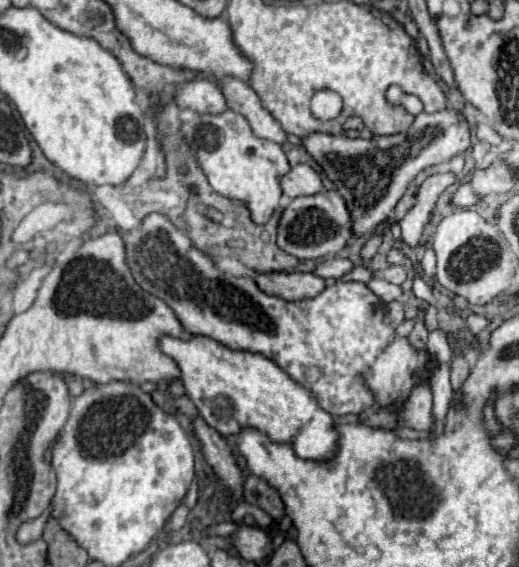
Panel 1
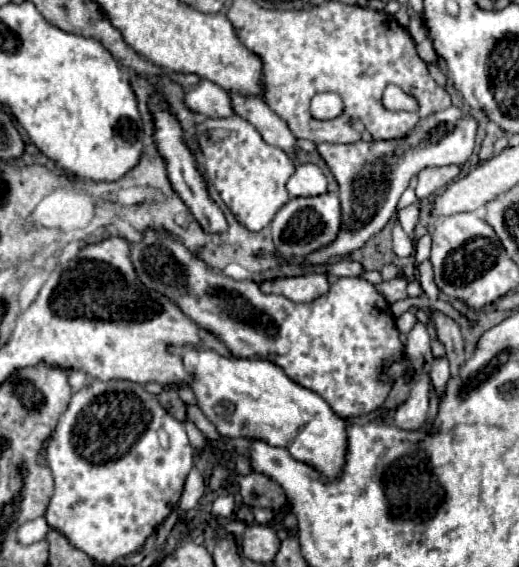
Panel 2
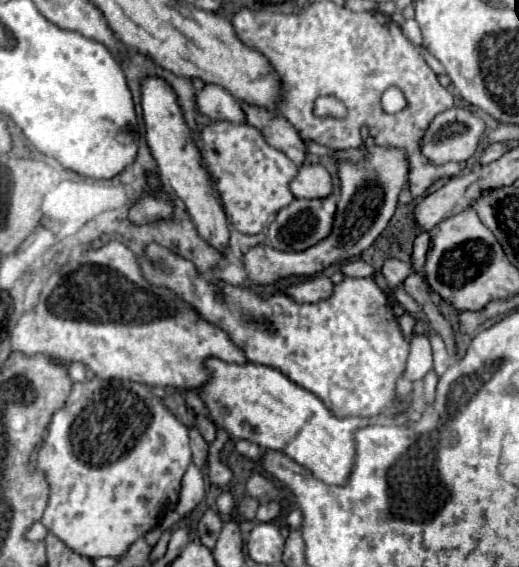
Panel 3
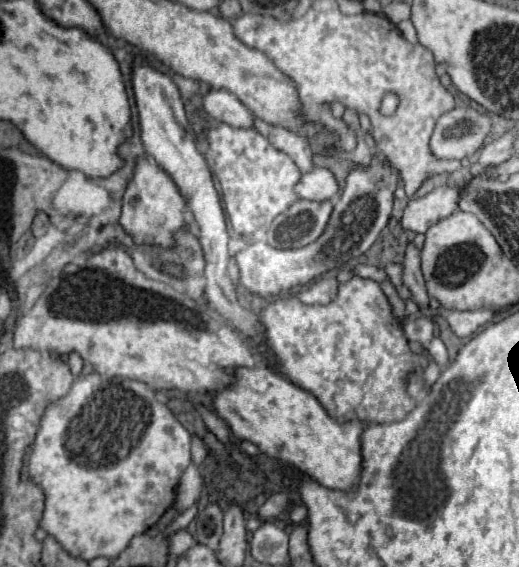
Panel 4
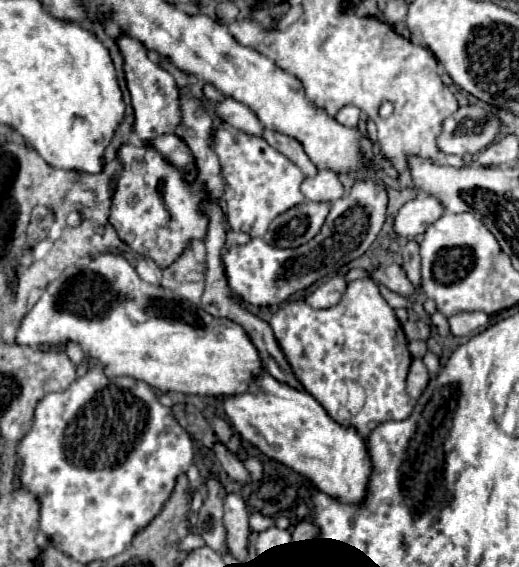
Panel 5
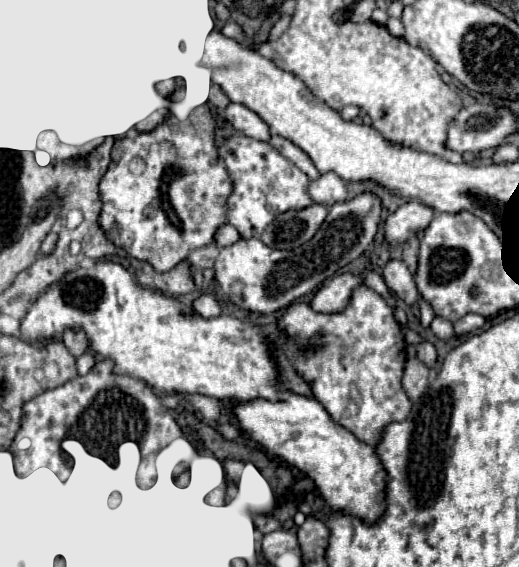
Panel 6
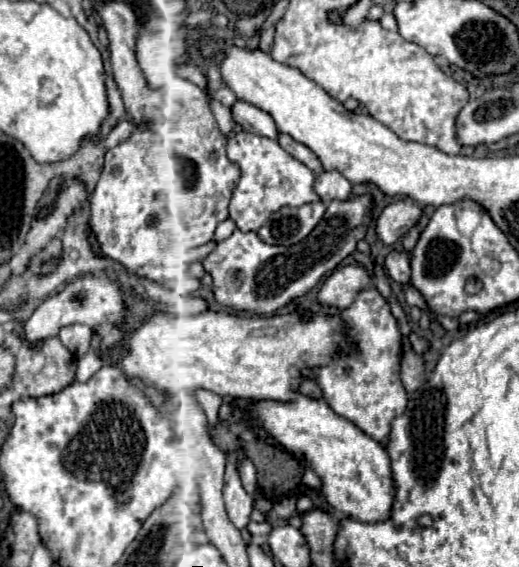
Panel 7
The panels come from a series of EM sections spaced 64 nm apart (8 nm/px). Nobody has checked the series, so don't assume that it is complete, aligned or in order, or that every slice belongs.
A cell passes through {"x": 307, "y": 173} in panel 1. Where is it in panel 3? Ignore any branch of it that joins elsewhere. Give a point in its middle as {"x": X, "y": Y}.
{"x": 314, "y": 182}

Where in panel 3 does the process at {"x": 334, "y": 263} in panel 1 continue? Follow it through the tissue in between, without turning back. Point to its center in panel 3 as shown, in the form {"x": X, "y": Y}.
{"x": 356, "y": 269}

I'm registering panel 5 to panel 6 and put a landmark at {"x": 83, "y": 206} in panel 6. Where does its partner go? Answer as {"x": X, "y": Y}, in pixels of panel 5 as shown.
{"x": 83, "y": 206}

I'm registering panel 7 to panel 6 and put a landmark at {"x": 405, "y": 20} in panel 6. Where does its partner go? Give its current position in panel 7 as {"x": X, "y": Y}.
{"x": 405, "y": 13}

